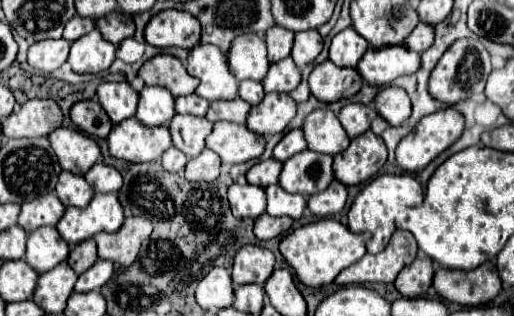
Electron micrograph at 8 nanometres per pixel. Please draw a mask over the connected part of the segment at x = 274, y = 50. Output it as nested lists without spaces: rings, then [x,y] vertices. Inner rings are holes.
[[[273,25],[267,31],[267,49],[269,49],[269,61],[277,63],[281,59],[285,59],[291,53],[293,47],[293,33],[289,33],[287,29]]]

